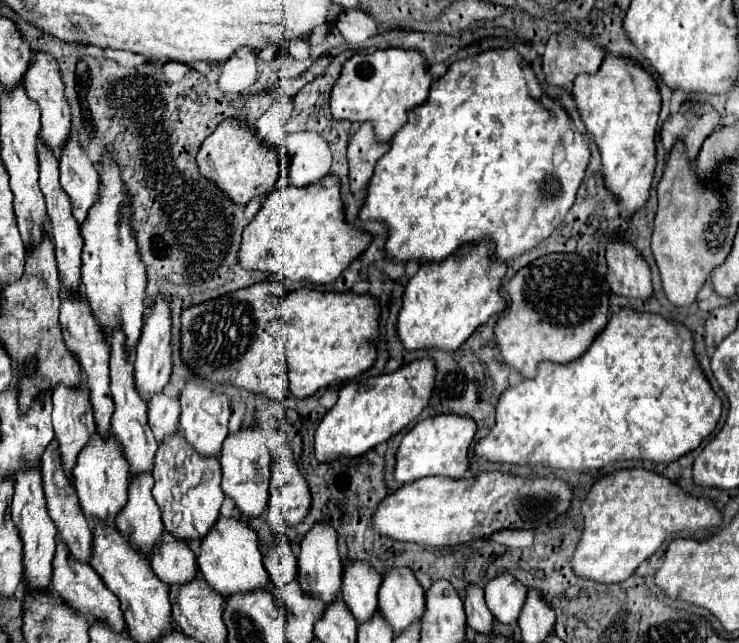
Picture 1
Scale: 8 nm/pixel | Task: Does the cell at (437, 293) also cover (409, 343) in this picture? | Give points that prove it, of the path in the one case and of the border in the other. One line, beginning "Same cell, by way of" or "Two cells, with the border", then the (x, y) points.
Same cell, by way of (422, 319), (410, 317), (406, 337)

